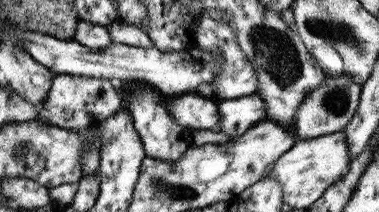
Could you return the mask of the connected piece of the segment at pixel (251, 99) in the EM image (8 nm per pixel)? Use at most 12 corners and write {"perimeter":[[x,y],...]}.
{"perimeter":[[260,94],[218,101],[224,134],[242,136],[268,118]]}

